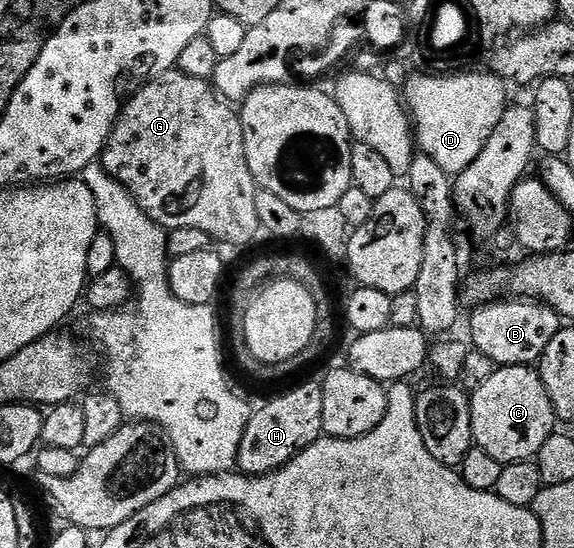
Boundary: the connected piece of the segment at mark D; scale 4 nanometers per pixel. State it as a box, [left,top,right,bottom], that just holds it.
[405,72,508,176]

